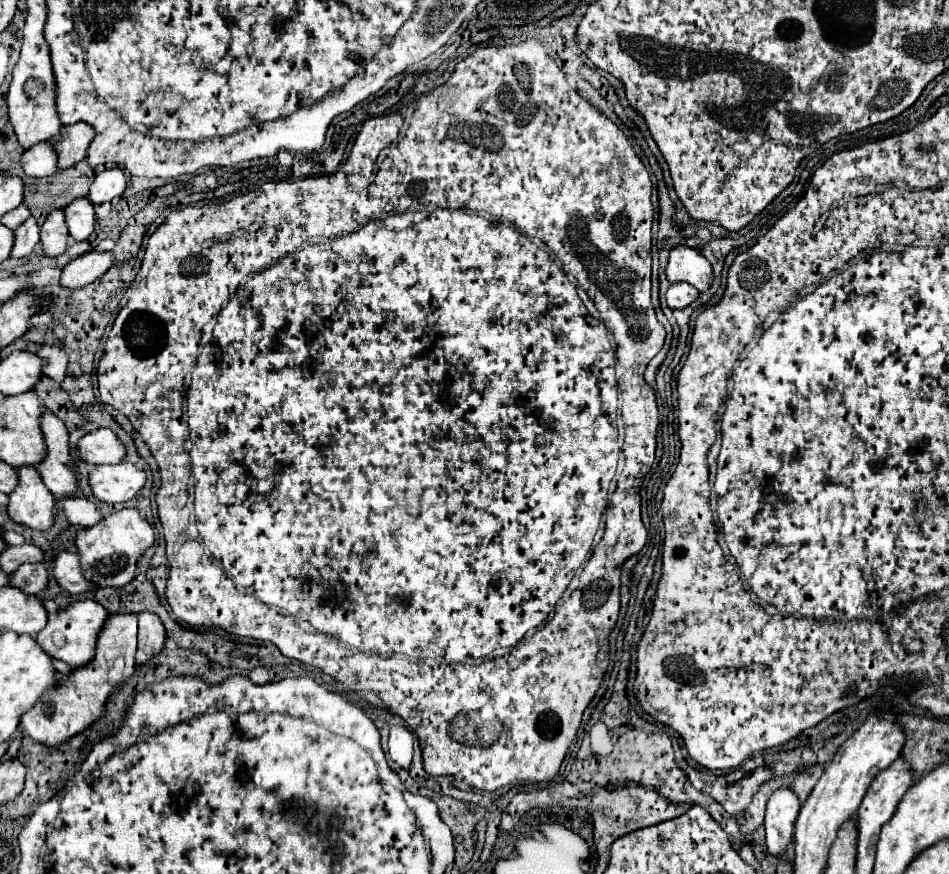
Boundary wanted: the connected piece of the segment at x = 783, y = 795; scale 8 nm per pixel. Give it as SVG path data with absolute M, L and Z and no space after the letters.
M777 789L767 801L765 847L773 857L783 857L793 837L793 825L799 815L799 799L791 789Z

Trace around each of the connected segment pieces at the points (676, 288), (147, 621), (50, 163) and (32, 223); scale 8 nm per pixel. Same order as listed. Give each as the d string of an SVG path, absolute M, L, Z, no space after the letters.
M675 283L669 285L665 297L667 297L667 305L671 309L683 309L687 305L691 305L697 299L699 291L695 287L691 287L689 283Z
M139 613L139 647L137 647L137 663L147 663L155 653L161 653L167 641L165 627L161 619L153 613Z
M39 143L35 147L29 147L23 153L23 169L31 177L49 177L57 171L55 167L55 151L51 151L51 143Z
M29 217L23 225L15 229L15 245L11 257L27 257L29 253L33 253L37 243L39 243L39 225L35 217Z

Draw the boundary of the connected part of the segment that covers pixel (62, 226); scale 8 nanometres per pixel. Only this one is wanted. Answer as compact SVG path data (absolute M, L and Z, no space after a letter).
M63 209L51 211L51 215L47 215L41 227L41 245L45 255L49 257L61 255L67 249L67 243L69 235L67 235L67 223L63 219Z

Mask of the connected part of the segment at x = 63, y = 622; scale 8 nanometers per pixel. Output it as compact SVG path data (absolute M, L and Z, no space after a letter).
M85 599L85 601L77 601L71 603L67 609L59 611L57 615L49 615L49 623L47 627L35 637L35 641L55 659L61 659L65 663L69 663L71 667L83 667L87 665L93 657L95 657L95 643L97 643L97 635L107 619L109 611L95 603L93 599Z

